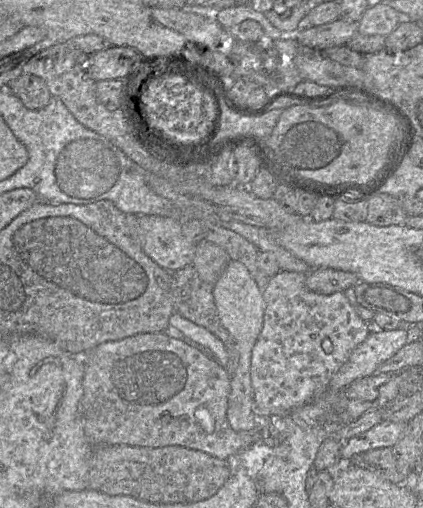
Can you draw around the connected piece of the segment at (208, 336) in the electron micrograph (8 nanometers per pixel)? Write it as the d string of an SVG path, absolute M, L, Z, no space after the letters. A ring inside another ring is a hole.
M176 311L170 316L169 325L210 350L216 356L221 366L225 367L227 365L228 353L224 343L209 330L188 320Z

